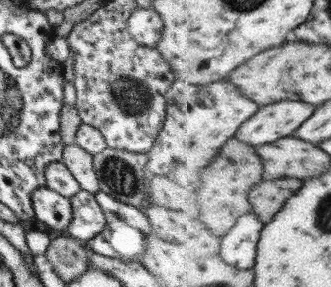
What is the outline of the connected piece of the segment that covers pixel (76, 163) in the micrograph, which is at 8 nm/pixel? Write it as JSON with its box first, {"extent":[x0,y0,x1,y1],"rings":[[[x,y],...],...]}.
{"extent":[61,145,98,195],"rings":[[[64,145],[61,162],[76,179],[79,188],[94,195],[98,190],[98,180],[93,172],[92,155],[75,145]]]}

